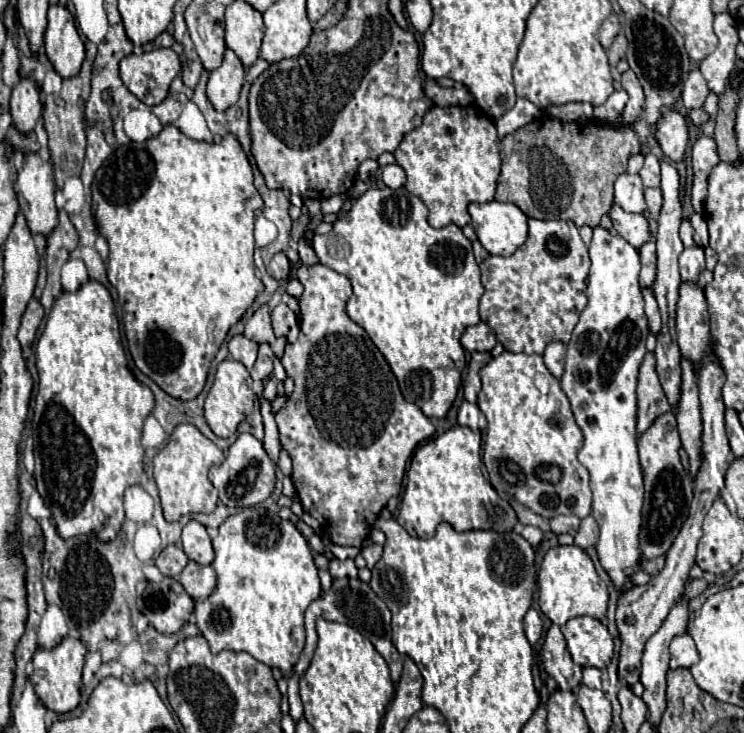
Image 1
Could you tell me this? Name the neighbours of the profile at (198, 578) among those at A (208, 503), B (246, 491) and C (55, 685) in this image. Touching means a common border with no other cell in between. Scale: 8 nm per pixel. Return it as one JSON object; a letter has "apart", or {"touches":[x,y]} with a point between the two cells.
{"A":"apart","B":"apart","C":"apart"}

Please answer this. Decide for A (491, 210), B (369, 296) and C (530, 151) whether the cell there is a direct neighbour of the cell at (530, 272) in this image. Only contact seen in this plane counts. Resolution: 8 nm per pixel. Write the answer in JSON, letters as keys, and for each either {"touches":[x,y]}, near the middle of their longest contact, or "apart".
{"A":{"touches":[517,248]},"B":{"touches":[481,294]},"C":{"touches":[555,219]}}

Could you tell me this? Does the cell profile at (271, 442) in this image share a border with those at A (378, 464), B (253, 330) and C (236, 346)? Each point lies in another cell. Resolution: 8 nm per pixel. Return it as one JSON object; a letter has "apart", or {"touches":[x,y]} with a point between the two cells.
{"A":{"touches":[278,431]},"B":"apart","C":"apart"}

